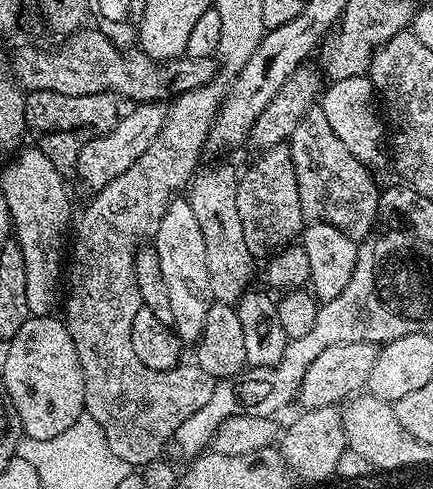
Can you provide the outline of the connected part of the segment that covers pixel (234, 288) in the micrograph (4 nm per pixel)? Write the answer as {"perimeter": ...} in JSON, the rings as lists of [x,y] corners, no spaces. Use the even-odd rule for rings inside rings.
{"perimeter":[[[205,167],[196,170],[189,184],[189,202],[193,217],[197,217],[197,225],[201,225],[201,238],[205,241],[212,300],[235,305],[244,291],[252,286],[257,259],[249,253],[249,245],[245,245],[245,233],[237,213],[236,180],[227,179],[227,171],[223,167]]]}

